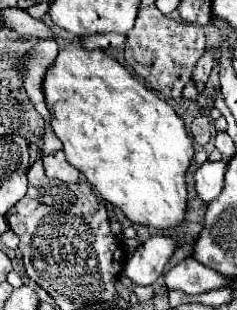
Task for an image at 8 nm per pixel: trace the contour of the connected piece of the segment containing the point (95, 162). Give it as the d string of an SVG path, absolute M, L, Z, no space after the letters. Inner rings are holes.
M63 47L43 81L51 109L51 127L63 143L67 161L77 167L95 191L121 207L133 225L171 229L183 223L187 209L185 173L193 145L173 107L139 83L103 51Z

